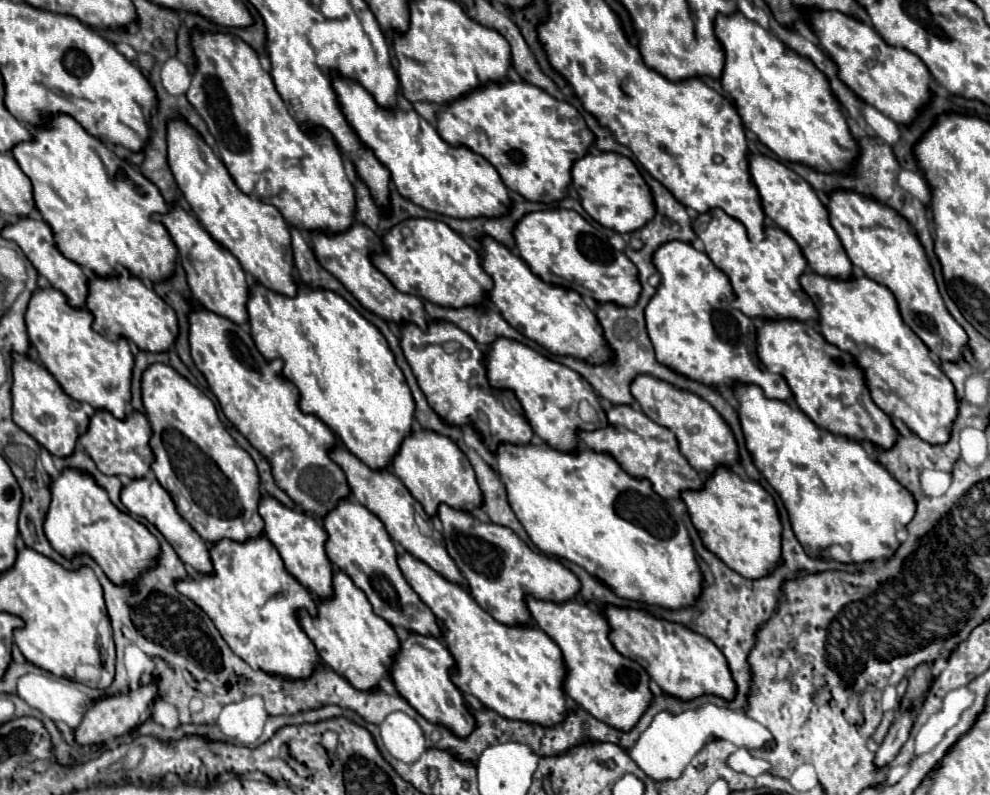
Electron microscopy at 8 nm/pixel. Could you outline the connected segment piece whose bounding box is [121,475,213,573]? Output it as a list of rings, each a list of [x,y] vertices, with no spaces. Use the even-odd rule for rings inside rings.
[[[147,475],[147,477],[141,477],[141,479],[131,479],[129,483],[123,485],[121,489],[121,501],[123,505],[139,515],[139,517],[145,517],[149,523],[153,523],[161,533],[163,537],[173,545],[173,549],[177,551],[177,555],[181,557],[181,561],[189,567],[193,567],[193,571],[197,573],[213,573],[213,565],[211,565],[211,559],[209,559],[209,549],[205,545],[205,541],[195,533],[195,529],[175,511],[175,505],[169,497],[169,493],[157,483],[157,479],[153,475]]]

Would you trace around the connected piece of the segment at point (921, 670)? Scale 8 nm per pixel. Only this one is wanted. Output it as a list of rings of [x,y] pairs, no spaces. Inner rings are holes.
[[[921,663],[917,669],[915,669],[915,673],[913,673],[913,677],[909,679],[909,687],[907,687],[907,699],[911,699],[911,701],[923,701],[921,697],[923,697],[923,693],[927,691],[927,687],[929,687],[929,679],[931,679],[931,663]]]

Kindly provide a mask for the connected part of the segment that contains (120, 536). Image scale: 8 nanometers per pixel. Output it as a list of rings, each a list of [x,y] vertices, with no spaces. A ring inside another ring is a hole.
[[[65,467],[59,473],[59,477],[51,479],[49,491],[51,491],[51,505],[49,505],[43,529],[45,529],[45,535],[51,543],[51,547],[55,551],[59,551],[61,555],[65,555],[65,557],[71,557],[75,553],[91,555],[99,563],[99,567],[105,571],[105,575],[109,575],[109,579],[113,579],[113,583],[125,583],[125,579],[135,579],[137,571],[141,571],[141,567],[145,567],[145,563],[149,563],[149,559],[153,559],[153,555],[157,555],[159,541],[155,539],[155,535],[151,535],[151,531],[141,521],[119,511],[107,497],[107,491],[103,487],[99,487],[97,481],[87,471],[81,471],[75,467]]]

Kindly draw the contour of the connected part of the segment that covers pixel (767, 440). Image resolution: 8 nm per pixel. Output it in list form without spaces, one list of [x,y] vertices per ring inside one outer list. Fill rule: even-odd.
[[[735,383],[733,395],[739,403],[737,415],[745,437],[745,447],[751,453],[755,467],[779,493],[789,513],[793,533],[809,555],[827,557],[841,563],[863,563],[873,561],[875,557],[889,557],[899,547],[895,533],[905,527],[909,519],[913,519],[915,499],[881,463],[873,461],[865,453],[861,443],[817,427],[795,405],[779,399],[767,399],[757,385]]]

